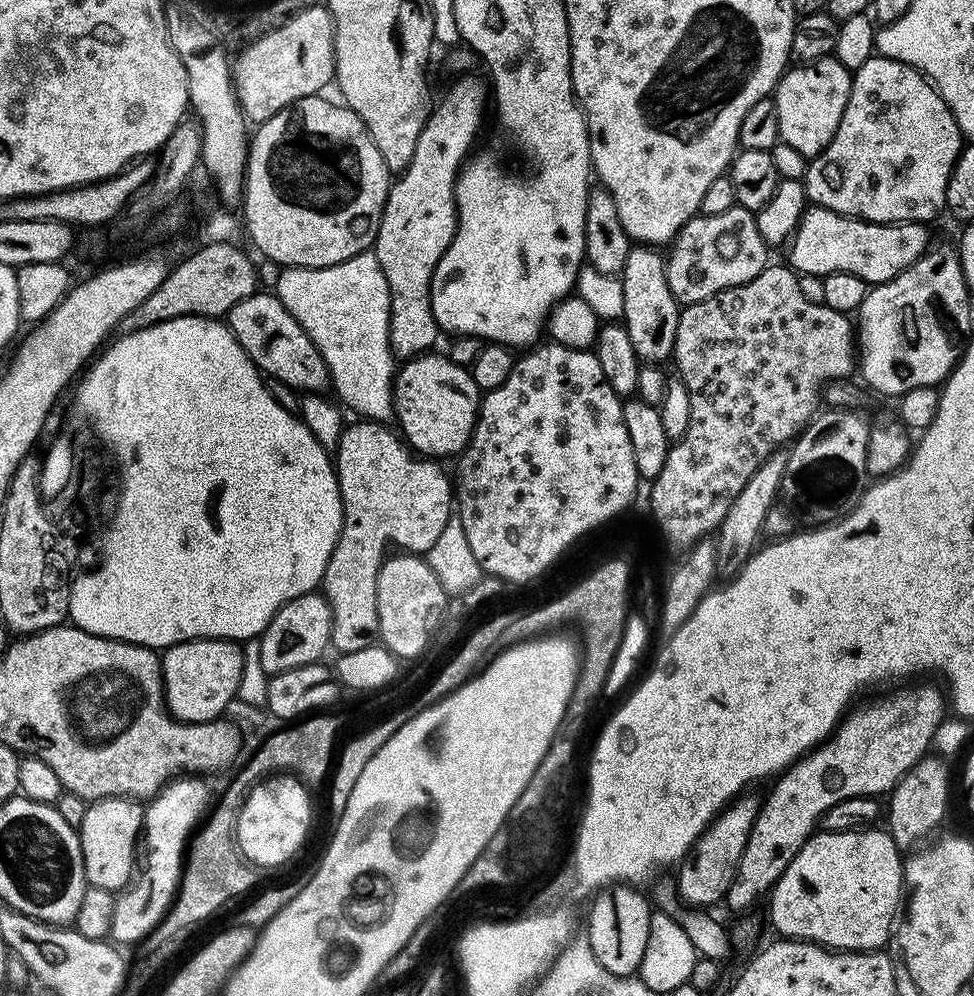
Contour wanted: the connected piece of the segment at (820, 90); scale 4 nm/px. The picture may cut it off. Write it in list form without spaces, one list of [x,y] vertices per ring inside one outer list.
[[[835,55],[816,60],[813,64],[789,67],[774,89],[781,141],[794,146],[798,154],[809,158],[826,150],[838,130],[838,122],[842,122],[846,102],[850,102],[851,89],[852,72],[842,66]]]

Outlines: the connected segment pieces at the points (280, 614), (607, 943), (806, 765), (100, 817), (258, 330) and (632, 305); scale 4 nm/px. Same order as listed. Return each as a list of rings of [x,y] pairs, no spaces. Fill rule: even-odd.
[[[315,591],[304,592],[298,598],[286,602],[276,611],[274,618],[270,618],[258,639],[262,670],[266,670],[269,678],[298,666],[317,663],[323,657],[320,655],[329,651],[332,643],[332,611],[328,599]]]
[[[618,884],[607,890],[595,893],[596,901],[588,912],[588,929],[590,947],[598,962],[612,975],[618,977],[635,977],[642,966],[642,956],[650,939],[650,922],[654,911],[653,905],[643,896],[636,886]]]
[[[920,684],[917,688],[904,688],[908,686],[902,686],[898,692],[892,693],[890,696],[884,696],[881,700],[876,700],[873,704],[864,704],[860,709],[857,707],[855,710],[849,711],[845,715],[844,719],[836,727],[836,731],[828,737],[824,743],[813,748],[811,752],[806,756],[801,756],[787,772],[781,773],[775,777],[772,789],[768,792],[768,797],[763,797],[760,805],[760,810],[756,814],[756,821],[754,826],[750,830],[750,838],[746,838],[746,850],[742,850],[742,862],[738,862],[738,874],[734,874],[734,882],[730,886],[726,897],[726,905],[732,912],[744,912],[740,914],[748,914],[752,907],[759,902],[760,899],[763,901],[765,897],[771,893],[772,889],[776,887],[778,878],[782,878],[782,874],[786,870],[786,866],[790,866],[790,862],[794,862],[794,858],[798,854],[800,847],[807,842],[809,836],[813,835],[817,831],[818,822],[820,822],[823,816],[826,814],[831,807],[837,806],[838,802],[846,802],[846,798],[858,798],[859,796],[871,796],[873,798],[880,798],[884,795],[891,793],[892,789],[896,787],[896,783],[907,774],[912,767],[915,766],[920,760],[924,759],[925,756],[929,755],[930,749],[933,747],[936,731],[938,726],[946,719],[946,696],[943,691],[940,692],[932,684]]]
[[[111,796],[108,800],[89,803],[80,827],[80,845],[84,859],[84,873],[93,889],[116,894],[128,887],[134,876],[132,863],[144,827],[145,805],[136,798]]]
[[[257,290],[250,298],[235,304],[227,314],[226,323],[265,377],[273,376],[275,383],[295,388],[300,394],[320,394],[329,387],[328,367],[322,354],[271,291]]]
[[[647,244],[633,246],[626,258],[626,266],[620,276],[620,285],[622,286],[622,310],[624,311],[622,323],[630,336],[630,343],[638,360],[645,365],[657,366],[663,365],[663,360],[671,361],[674,338],[678,338],[678,318],[682,306],[674,298],[674,294],[668,285],[668,266],[665,253],[659,247]]]

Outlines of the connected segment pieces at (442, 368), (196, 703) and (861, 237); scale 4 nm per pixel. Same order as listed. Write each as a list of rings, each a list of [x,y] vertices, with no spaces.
[[[436,350],[413,355],[401,364],[394,372],[392,415],[395,423],[400,423],[399,431],[403,439],[410,445],[411,451],[424,458],[459,457],[472,437],[482,399],[482,390],[474,382],[471,371],[465,365],[463,368],[462,365],[455,364],[448,356],[439,356]]]
[[[187,640],[163,649],[160,669],[164,675],[168,711],[187,724],[201,724],[223,717],[224,707],[237,699],[243,661],[243,647],[235,640]]]
[[[809,207],[787,245],[787,263],[797,273],[821,278],[845,272],[862,278],[869,286],[884,284],[906,270],[928,251],[930,240],[923,223],[871,224],[855,216],[843,216],[829,208]]]

